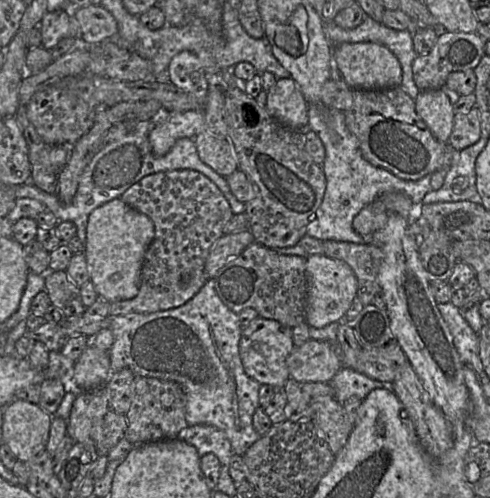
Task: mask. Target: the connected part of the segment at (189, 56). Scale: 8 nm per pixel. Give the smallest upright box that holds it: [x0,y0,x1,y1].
[169,51,208,100]

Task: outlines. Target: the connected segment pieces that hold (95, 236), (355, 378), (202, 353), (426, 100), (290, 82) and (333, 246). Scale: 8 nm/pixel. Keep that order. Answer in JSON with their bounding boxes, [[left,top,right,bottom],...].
[[84,197,153,303],[330,367,393,404],[108,278,261,456],[415,88,455,143],[265,77,308,129],[323,241,383,306]]

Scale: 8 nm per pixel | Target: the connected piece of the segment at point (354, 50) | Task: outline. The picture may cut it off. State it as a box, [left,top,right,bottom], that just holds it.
[333,42,402,89]

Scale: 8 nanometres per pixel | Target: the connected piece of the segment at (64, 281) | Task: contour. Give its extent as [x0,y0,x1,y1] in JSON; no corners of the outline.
[45,270,85,319]

